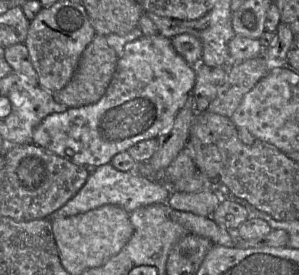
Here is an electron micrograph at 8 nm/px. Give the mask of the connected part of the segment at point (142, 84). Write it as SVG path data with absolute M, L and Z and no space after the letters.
M161 34L143 35L128 42L123 55L117 60L114 76L102 98L90 105L49 114L33 130L32 143L89 169L111 163L116 154L127 151L140 141L157 138L171 127L176 114L191 96L196 80L195 66L177 53L171 38Z

